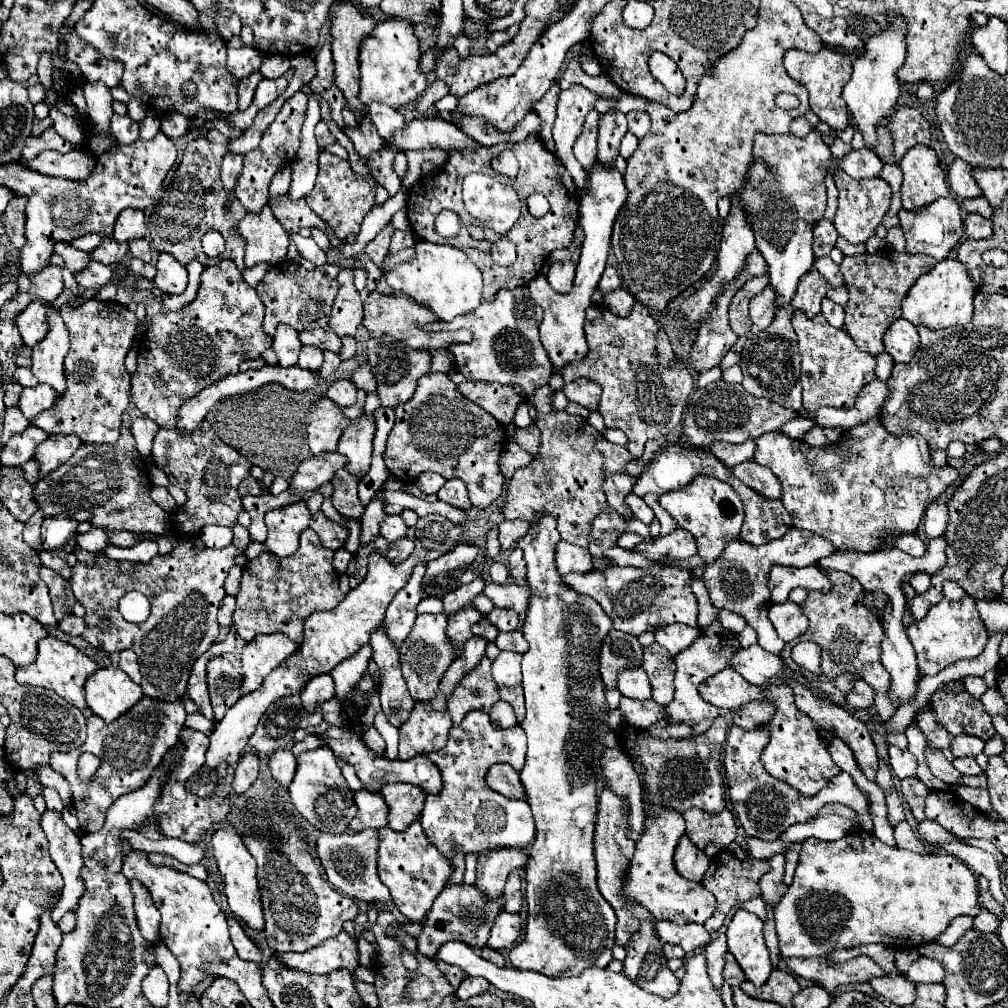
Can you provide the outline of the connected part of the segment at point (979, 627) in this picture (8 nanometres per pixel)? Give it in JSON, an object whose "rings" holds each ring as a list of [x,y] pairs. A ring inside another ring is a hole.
{"rings":[[[965,595],[959,601],[947,601],[943,599],[939,605],[933,605],[925,619],[913,621],[905,627],[909,641],[915,647],[919,673],[921,675],[937,675],[941,669],[961,661],[961,659],[975,659],[981,655],[987,643],[987,629],[979,617],[979,611],[975,607],[975,599]]]}

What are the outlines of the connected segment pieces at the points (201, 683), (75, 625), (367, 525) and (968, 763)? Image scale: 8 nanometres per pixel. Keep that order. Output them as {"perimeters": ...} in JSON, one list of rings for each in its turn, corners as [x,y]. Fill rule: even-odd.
{"perimeters":[[[[207,651],[205,655],[201,655],[195,663],[193,663],[193,669],[191,669],[191,675],[189,675],[189,683],[187,683],[187,697],[193,699],[199,707],[199,711],[207,717],[207,719],[213,719],[213,709],[211,709],[211,703],[209,703],[209,695],[207,695],[207,679],[205,679],[205,663],[207,659],[211,657],[211,651]]],[[[67,615],[67,617],[59,623],[59,627],[61,627],[65,633],[69,633],[69,635],[83,635],[85,629],[87,629],[87,623],[85,623],[83,617]]],[[[379,489],[375,497],[371,500],[369,505],[365,507],[365,513],[361,517],[361,545],[365,545],[369,539],[373,539],[377,533],[379,533],[379,521],[383,521],[387,517],[384,509],[383,502],[379,499],[382,497],[382,490]]],[[[973,757],[955,759],[955,761],[953,761],[953,765],[955,765],[955,769],[957,769],[957,771],[961,771],[963,775],[979,775],[979,773],[983,773],[983,771],[981,771],[981,767],[975,763],[975,759],[973,759]]]]}

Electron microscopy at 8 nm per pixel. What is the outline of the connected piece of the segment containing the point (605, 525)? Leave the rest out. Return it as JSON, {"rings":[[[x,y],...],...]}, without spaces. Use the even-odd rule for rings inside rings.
{"rings":[[[611,507],[603,509],[601,515],[597,517],[593,529],[591,529],[591,543],[589,543],[589,553],[593,555],[593,565],[595,569],[607,569],[611,567],[609,559],[603,555],[607,549],[617,545],[617,539],[623,533],[637,533],[641,537],[645,537],[645,541],[653,541],[651,533],[649,533],[649,525],[631,519],[631,521],[621,521],[621,517],[617,517],[617,513],[613,513]]]}

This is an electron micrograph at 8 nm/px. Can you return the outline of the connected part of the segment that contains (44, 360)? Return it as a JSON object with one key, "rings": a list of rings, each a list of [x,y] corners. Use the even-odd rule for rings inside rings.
{"rings":[[[45,303],[49,331],[43,341],[33,347],[33,365],[31,371],[39,379],[39,383],[49,383],[59,395],[65,391],[65,373],[63,373],[63,357],[69,349],[69,331],[51,303]]]}

